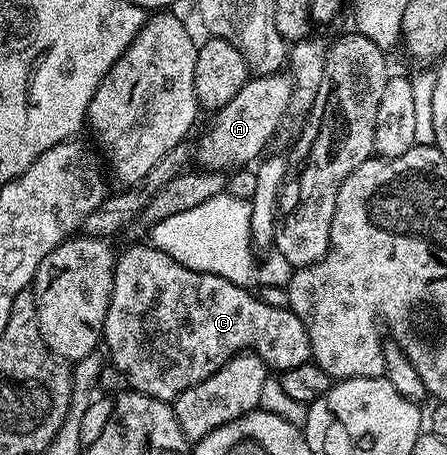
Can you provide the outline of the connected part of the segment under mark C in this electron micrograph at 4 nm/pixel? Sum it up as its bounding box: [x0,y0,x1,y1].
[103,243,313,403]

